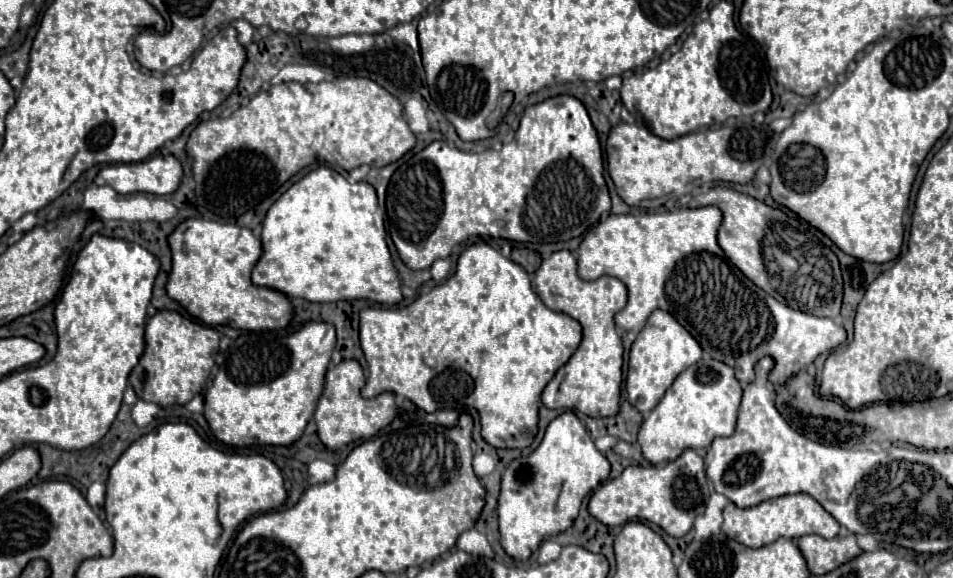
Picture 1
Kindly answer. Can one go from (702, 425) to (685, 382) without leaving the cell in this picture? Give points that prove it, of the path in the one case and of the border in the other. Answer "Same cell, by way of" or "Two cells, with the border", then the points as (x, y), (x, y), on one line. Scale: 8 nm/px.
Same cell, by way of (696, 404)

